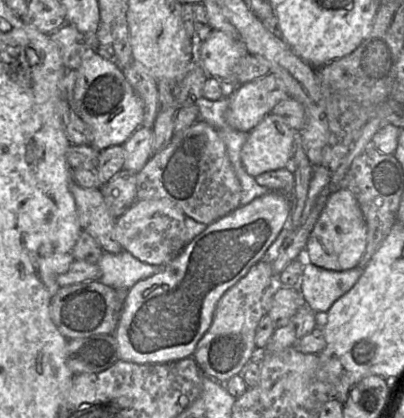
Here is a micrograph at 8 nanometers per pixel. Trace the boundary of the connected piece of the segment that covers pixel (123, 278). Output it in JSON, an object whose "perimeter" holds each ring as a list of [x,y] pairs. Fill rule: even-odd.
{"perimeter":[[[126,250],[116,254],[103,252],[97,265],[101,271],[98,281],[118,290],[129,290],[138,281],[151,277],[164,267],[144,263]]]}

